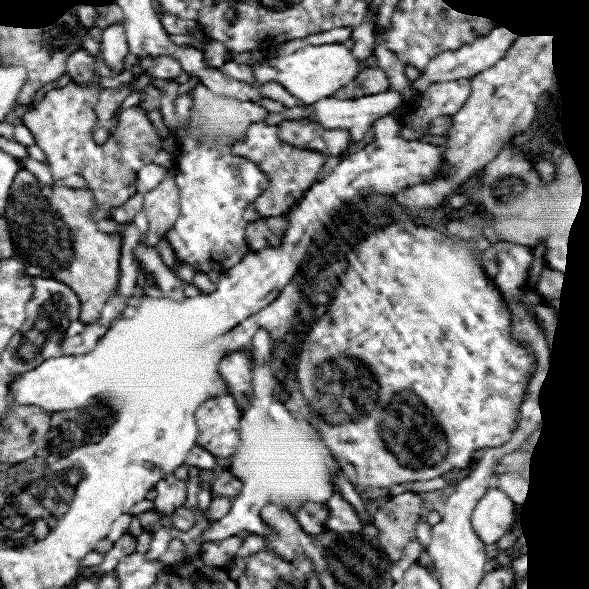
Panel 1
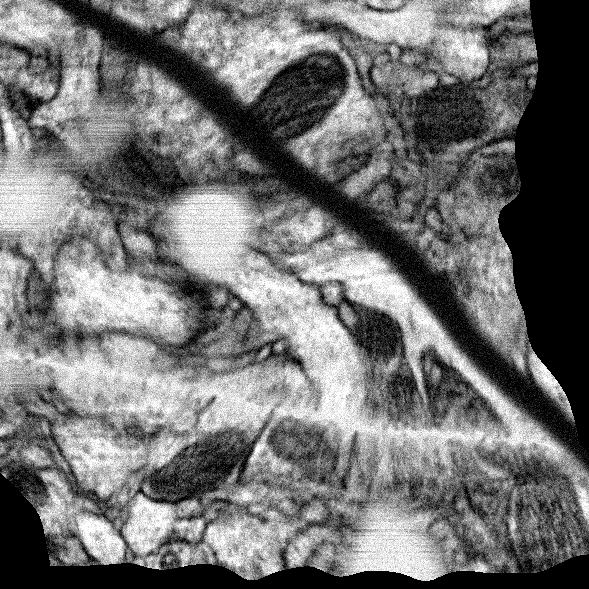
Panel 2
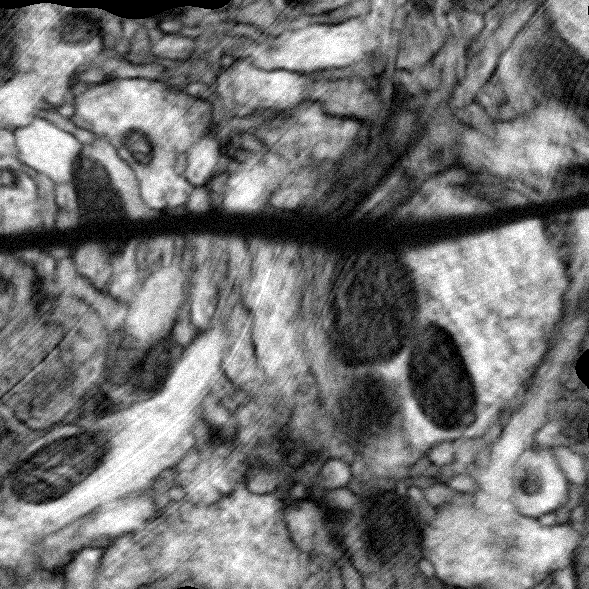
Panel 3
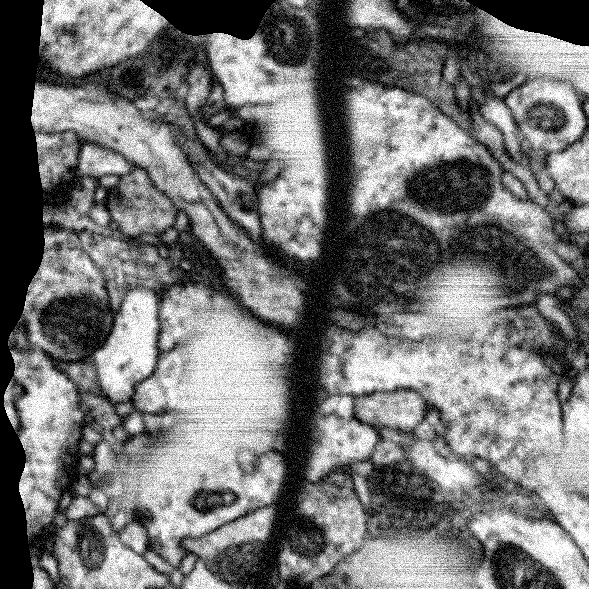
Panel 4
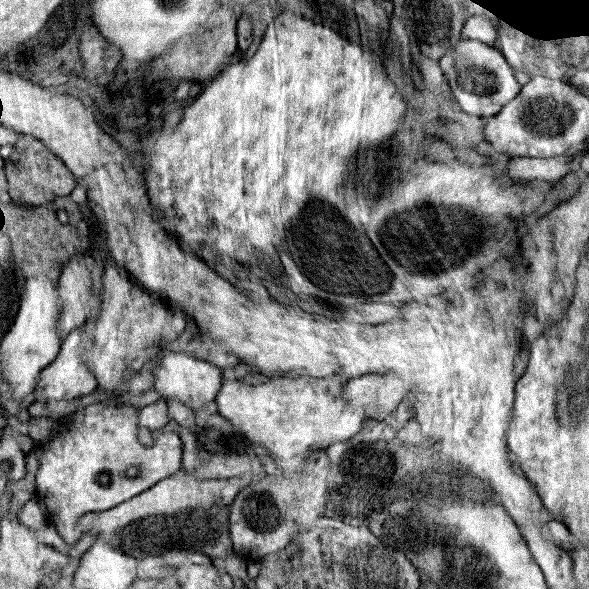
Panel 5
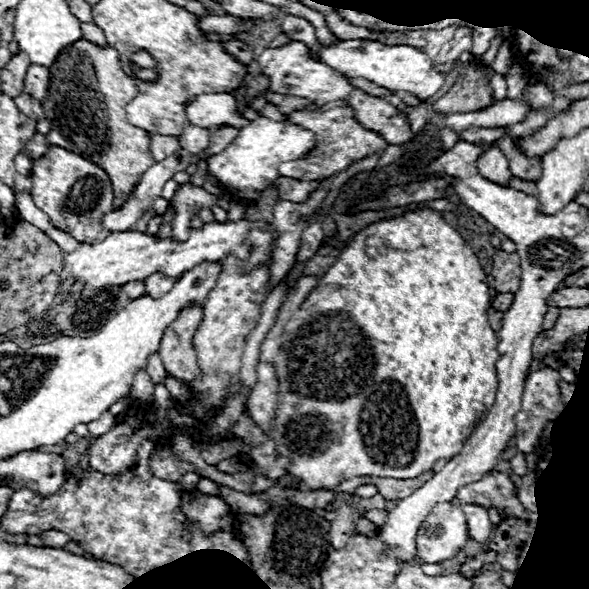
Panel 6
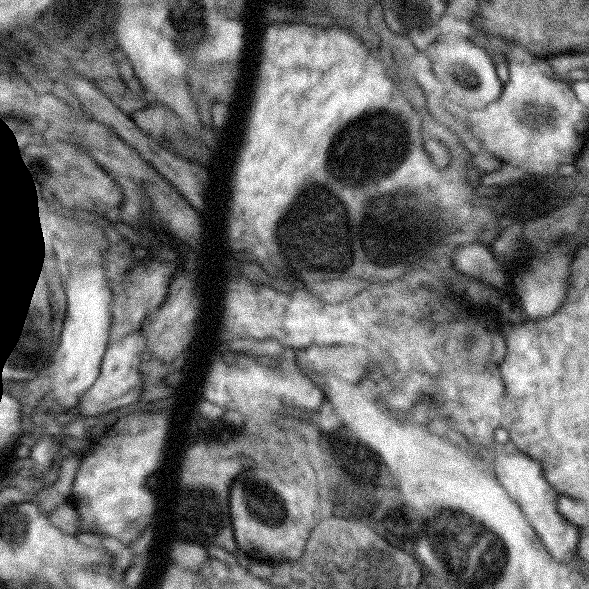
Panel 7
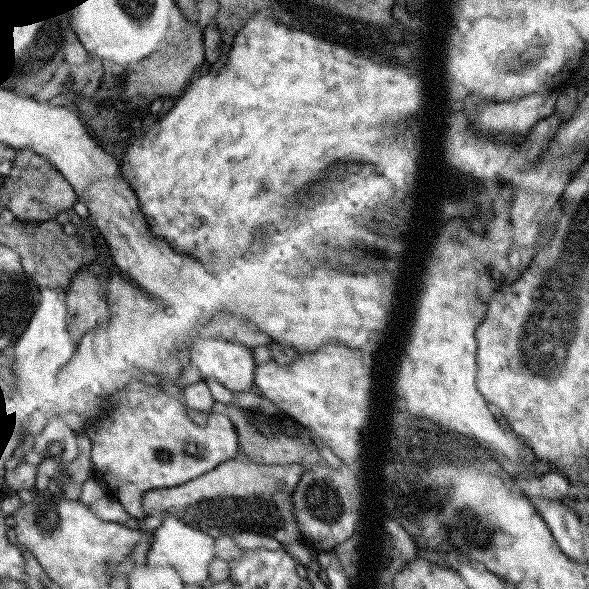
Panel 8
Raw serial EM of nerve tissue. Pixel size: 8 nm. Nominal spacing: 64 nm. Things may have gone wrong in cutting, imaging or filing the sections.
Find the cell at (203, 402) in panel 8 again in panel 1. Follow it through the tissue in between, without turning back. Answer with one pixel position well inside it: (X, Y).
(148, 177)

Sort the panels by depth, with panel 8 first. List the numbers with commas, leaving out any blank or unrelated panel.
8, 5, 4, 7, 3, 6, 2, 1

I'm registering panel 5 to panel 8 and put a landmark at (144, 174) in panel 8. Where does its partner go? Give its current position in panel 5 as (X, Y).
(159, 163)

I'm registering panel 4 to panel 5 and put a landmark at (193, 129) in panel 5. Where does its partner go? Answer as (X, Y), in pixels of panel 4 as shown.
(299, 176)

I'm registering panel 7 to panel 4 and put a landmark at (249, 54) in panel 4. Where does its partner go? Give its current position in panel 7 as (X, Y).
(149, 22)

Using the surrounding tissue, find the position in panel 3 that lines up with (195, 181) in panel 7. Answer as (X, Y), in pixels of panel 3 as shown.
(443, 143)

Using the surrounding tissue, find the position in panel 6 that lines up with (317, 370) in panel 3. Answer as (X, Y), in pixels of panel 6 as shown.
(252, 385)

